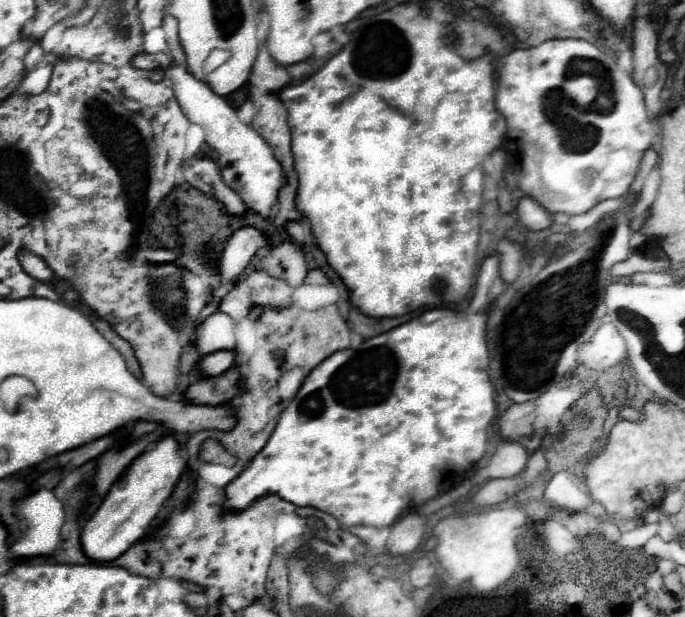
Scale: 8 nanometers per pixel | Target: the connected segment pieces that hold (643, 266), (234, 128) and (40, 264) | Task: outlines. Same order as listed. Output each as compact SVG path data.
M631 253L625 261L613 265L611 273L615 277L623 277L623 275L633 275L637 271L667 271L667 269L669 269L667 259L647 259L639 253Z
M173 17L163 19L163 29L167 33L167 41L173 47L173 65L169 67L169 79L173 81L175 97L187 115L191 123L197 123L205 131L205 141L209 147L217 151L217 165L221 169L223 181L245 201L245 205L259 213L265 219L273 217L279 189L287 183L285 171L277 157L273 155L273 149L257 135L255 129L251 129L251 121L254 117L254 107L251 110L235 111L223 97L213 93L205 83L195 79L185 65L185 55L181 51L181 45L177 43L177 21Z
M21 251L21 253L19 253L19 261L21 261L23 269L25 269L29 275L33 275L35 279L39 279L39 281L51 281L51 279L53 279L51 269L45 265L45 261L43 261L41 257L31 255L31 253L27 253L27 251Z

